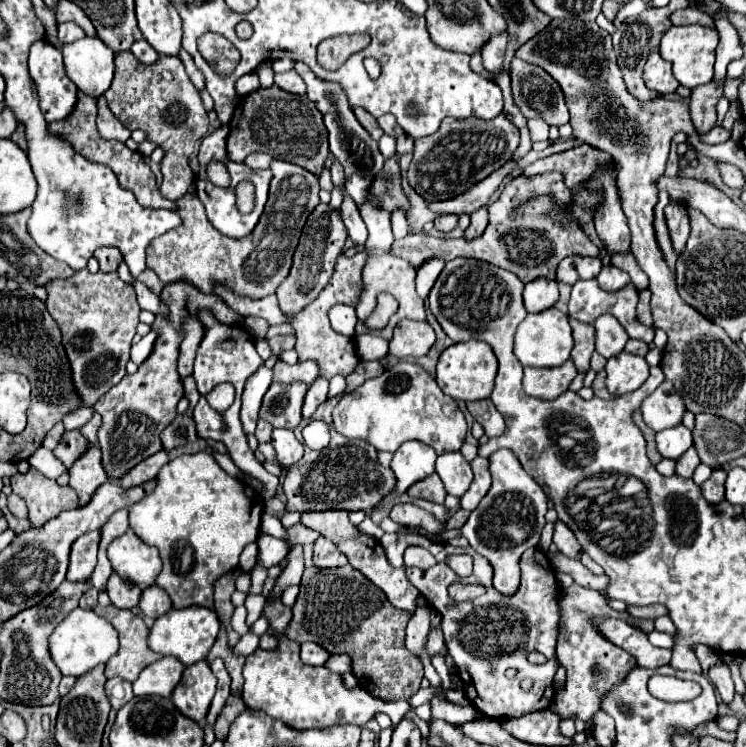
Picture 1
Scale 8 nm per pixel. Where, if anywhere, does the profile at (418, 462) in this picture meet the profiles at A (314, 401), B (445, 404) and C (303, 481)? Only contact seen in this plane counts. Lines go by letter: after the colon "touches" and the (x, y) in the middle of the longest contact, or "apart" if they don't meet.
A: apart
B: touches (417, 440)
C: touches (393, 486)

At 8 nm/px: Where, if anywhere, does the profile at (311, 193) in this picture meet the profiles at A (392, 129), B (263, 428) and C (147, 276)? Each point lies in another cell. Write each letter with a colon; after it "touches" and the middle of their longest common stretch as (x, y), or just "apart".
A: apart
B: apart
C: touches (156, 274)

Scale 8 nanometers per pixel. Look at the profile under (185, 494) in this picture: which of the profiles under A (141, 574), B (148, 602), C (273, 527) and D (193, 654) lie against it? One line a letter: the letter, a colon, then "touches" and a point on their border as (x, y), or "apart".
A: touches (152, 546)
B: touches (166, 593)
C: touches (260, 521)
D: touches (191, 606)

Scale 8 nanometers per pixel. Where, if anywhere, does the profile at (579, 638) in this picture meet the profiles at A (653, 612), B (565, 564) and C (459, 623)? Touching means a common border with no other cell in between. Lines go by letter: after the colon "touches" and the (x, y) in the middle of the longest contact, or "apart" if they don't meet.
A: touches (639, 619)
B: touches (587, 587)
C: touches (559, 628)

